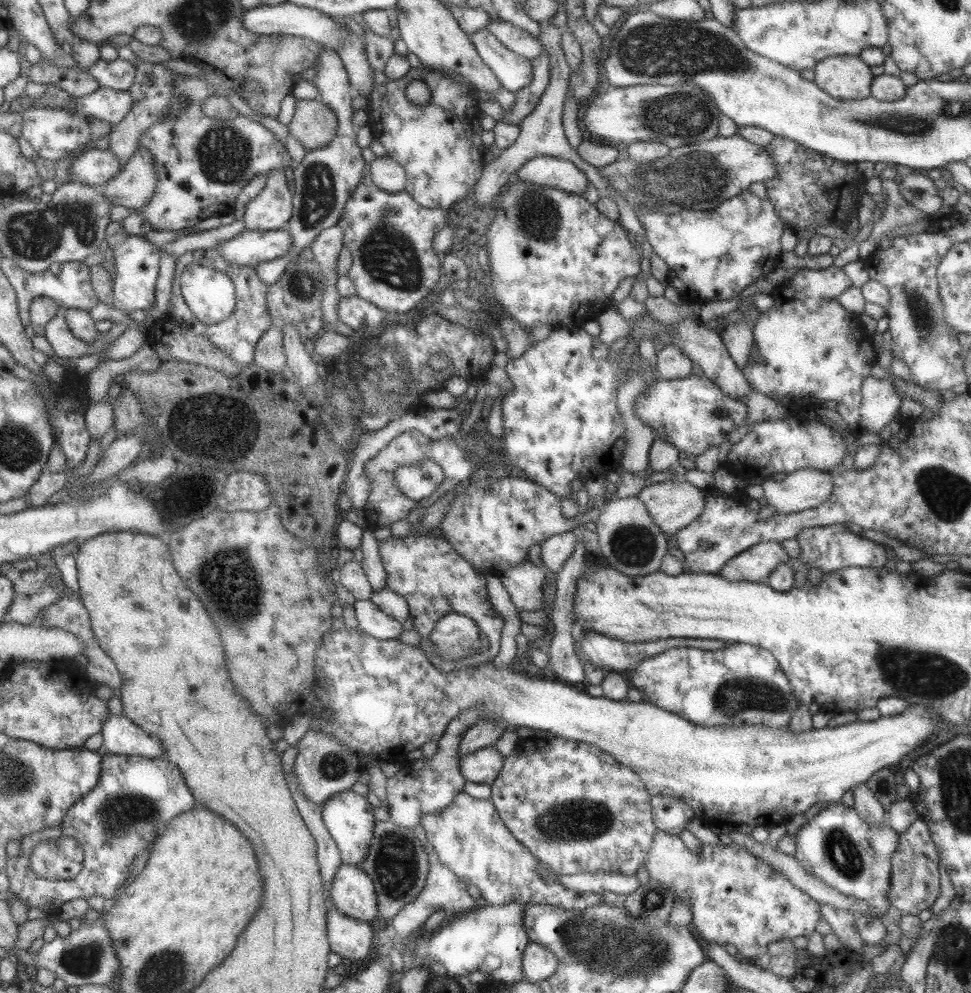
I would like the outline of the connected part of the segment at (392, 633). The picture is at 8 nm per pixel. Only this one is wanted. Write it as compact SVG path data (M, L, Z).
M356 599L354 604L359 628L378 640L394 640L404 632L403 623L388 616L370 599Z

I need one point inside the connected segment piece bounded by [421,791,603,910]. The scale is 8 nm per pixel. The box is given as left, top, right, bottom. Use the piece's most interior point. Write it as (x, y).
(470, 838)

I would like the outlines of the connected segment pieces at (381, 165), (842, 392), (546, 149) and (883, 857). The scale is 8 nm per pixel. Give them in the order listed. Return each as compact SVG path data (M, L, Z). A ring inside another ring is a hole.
M387 154L383 157L376 157L367 165L367 170L378 188L389 193L405 190L407 172L397 160Z
M833 265L826 270L801 268L791 279L775 287L770 294L774 298L774 306L760 314L753 328L753 347L757 348L764 360L756 362L749 358L741 370L753 390L785 404L795 413L816 410L828 400L842 403L848 408L861 406L861 386L877 363L877 350L871 330L862 322L862 317L846 311L838 303L837 298L853 286L850 281L843 268Z
M551 18L539 22L541 32L538 38L545 52L549 54L550 82L548 82L547 89L540 97L540 100L538 100L538 104L534 107L534 110L526 118L523 118L519 124L521 131L518 138L510 146L496 153L494 160L484 166L483 173L475 184L474 191L477 194L477 205L481 207L482 205L494 202L495 197L500 195L510 183L510 174L516 173L523 164L528 162L528 159L545 154L554 158L571 160L578 169L582 170L586 178L594 183L601 197L609 196L616 201L618 211L620 212L620 223L631 236L641 241L643 245L642 259L650 258L653 252L652 245L646 240L644 227L640 223L632 206L630 206L630 203L619 192L616 192L613 188L609 188L608 180L601 175L599 168L586 162L586 160L582 160L577 150L569 145L569 140L566 138L563 129L563 108L569 92L569 78L571 77L572 70L566 60L566 55L561 45L562 29L556 27L550 21Z
M838 802L821 809L797 831L795 835L797 850L793 857L810 874L842 894L865 902L867 908L870 908L868 914L874 917L882 916L890 908L888 889L891 877L891 862L899 844L899 833L894 831L888 823L867 823L862 820L854 807L846 807Z

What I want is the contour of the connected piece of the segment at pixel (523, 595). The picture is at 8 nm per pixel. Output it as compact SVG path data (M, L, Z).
M529 558L501 574L501 581L520 610L539 610L552 586L550 576Z

